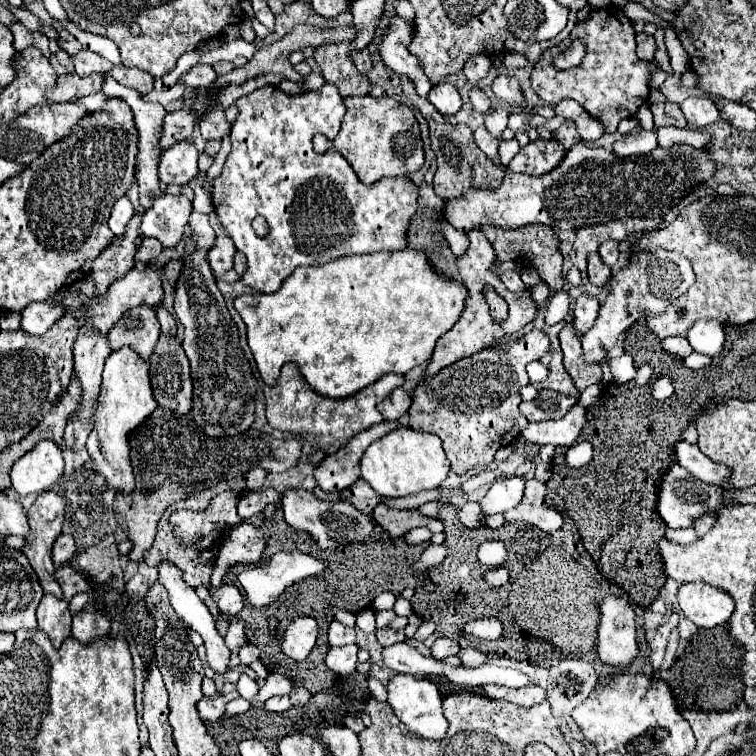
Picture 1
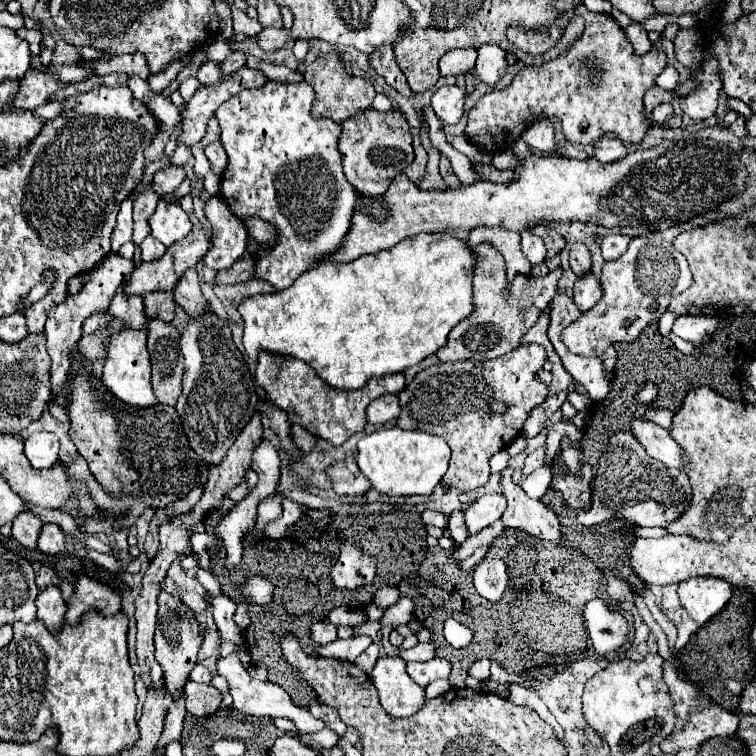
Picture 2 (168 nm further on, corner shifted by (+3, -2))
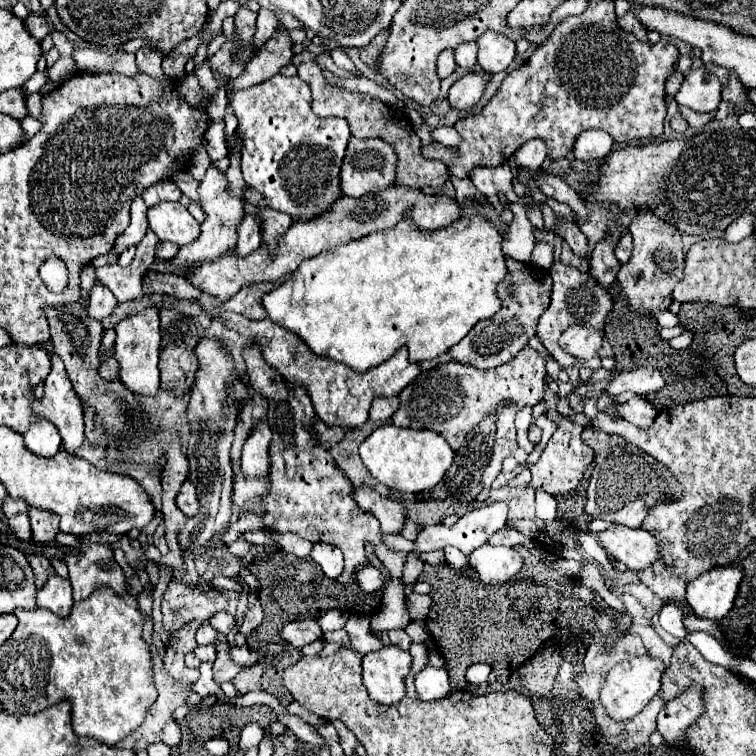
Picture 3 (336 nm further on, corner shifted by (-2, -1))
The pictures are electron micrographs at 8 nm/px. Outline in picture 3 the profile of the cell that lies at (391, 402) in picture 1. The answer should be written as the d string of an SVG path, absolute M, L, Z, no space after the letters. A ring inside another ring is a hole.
M392 396L392 398L376 398L372 402L372 408L370 408L370 420L374 422L388 422L392 418L392 414L398 410L398 396Z

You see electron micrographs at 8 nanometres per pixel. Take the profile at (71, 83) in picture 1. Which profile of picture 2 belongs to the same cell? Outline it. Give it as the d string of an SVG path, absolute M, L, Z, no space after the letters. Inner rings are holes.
M29 69L27 75L21 79L19 93L15 95L15 101L11 101L9 107L33 111L39 105L43 105L51 93L55 93L57 89L63 89L63 87L67 87L67 83L57 81L51 73Z

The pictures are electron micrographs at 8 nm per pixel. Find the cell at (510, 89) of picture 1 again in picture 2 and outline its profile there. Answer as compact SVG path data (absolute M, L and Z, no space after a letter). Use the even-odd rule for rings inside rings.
M491 43L491 45L481 45L477 49L477 63L475 63L475 73L479 75L479 79L487 85L495 85L507 71L507 53Z

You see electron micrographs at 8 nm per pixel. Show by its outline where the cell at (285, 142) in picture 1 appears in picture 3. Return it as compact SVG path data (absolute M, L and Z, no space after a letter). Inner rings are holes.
M282 74L234 92L228 108L238 118L236 134L242 140L242 174L246 186L262 194L268 208L286 212L292 220L314 220L330 210L340 198L340 166L344 160L350 128L344 118L318 118L310 110L308 84Z

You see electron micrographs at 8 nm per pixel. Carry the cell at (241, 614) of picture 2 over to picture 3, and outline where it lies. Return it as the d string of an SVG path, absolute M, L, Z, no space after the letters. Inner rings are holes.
M260 422L252 430L252 436L248 438L242 450L240 468L246 478L260 478L270 474L270 464L268 464L270 442L272 442L272 430L268 428L266 422Z

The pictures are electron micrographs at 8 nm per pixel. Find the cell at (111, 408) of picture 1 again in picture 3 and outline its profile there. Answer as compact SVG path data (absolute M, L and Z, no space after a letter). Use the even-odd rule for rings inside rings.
M144 310L136 316L124 318L116 324L116 360L118 360L118 380L134 394L156 396L160 390L160 372L158 372L158 346L160 346L160 320L156 310Z

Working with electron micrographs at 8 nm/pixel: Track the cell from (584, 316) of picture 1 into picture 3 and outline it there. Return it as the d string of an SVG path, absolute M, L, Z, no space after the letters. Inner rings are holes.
M614 222L612 224L612 238L610 240L602 240L596 244L596 248L592 250L590 258L588 258L588 274L602 286L602 288L610 288L610 284L616 280L616 274L620 270L620 262L614 256L614 244L620 238L620 226Z

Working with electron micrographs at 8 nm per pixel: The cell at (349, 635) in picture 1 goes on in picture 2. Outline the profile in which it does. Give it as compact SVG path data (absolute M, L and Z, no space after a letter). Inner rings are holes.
M317 621L309 627L309 637L313 643L331 643L337 639L337 633L335 633L335 625L331 625L329 621Z

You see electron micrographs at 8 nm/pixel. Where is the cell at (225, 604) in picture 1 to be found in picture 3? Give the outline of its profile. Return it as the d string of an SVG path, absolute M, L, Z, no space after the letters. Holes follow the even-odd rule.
M218 612L216 616L212 616L210 624L212 624L212 628L216 628L220 634L230 634L232 628L236 626L236 620L234 620L234 616L228 614L228 612Z

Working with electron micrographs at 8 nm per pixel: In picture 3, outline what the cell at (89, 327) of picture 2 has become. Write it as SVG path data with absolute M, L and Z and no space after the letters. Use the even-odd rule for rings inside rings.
M98 282L96 288L92 288L92 292L90 292L88 316L92 316L94 320L104 320L106 316L110 316L114 312L114 306L116 306L116 298L112 296L112 292L108 292L108 288L104 288Z

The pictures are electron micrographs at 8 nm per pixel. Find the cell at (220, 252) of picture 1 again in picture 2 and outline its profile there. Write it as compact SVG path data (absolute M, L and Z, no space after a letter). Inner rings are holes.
M211 197L207 201L205 213L213 229L213 249L203 261L215 271L229 269L247 251L247 229L231 213L231 209L227 209L227 203L223 199Z

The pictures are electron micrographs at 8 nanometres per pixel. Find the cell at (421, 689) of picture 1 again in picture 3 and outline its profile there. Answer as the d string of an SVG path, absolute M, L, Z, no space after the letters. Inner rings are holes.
M384 646L378 652L368 652L362 660L364 686L370 698L378 704L398 704L406 696L406 676L412 670L410 652Z

